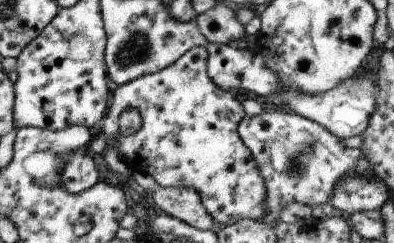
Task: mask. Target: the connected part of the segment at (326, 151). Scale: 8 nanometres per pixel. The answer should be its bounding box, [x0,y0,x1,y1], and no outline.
[238,106,375,224]

